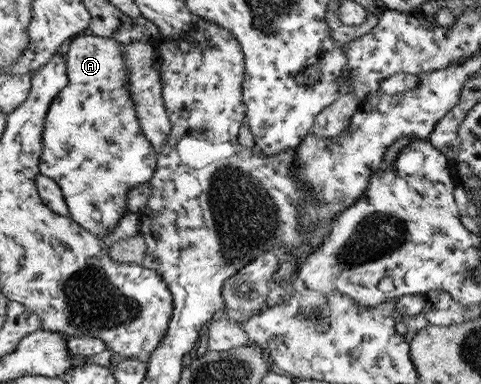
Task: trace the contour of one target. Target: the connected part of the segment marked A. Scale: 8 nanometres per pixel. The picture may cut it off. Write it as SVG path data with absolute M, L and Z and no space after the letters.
M82 35L77 37L66 48L68 57L68 73L71 78L71 84L63 90L62 94L58 96L53 106L50 108L46 124L45 134L45 149L42 158L42 173L49 178L54 178L64 190L71 209L71 218L79 225L90 230L93 234L107 238L110 232L119 226L119 222L123 222L125 215L131 212L130 204L130 190L139 185L146 185L153 180L158 169L158 154L159 152L153 146L153 143L146 137L142 129L142 122L139 118L139 111L137 110L136 100L133 98L131 92L131 78L129 78L130 66L126 61L127 57L124 53L124 43L114 40L113 38L105 38L99 35Z

